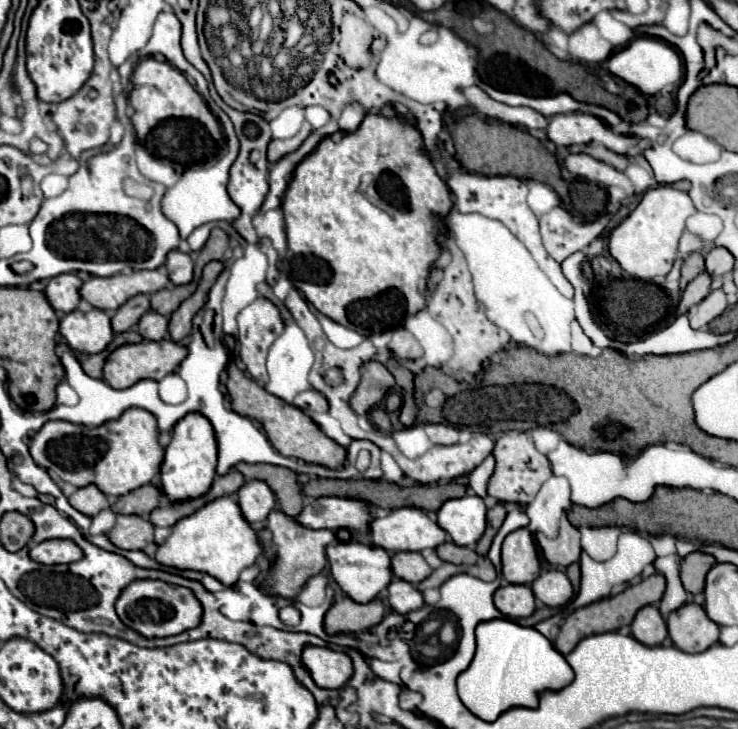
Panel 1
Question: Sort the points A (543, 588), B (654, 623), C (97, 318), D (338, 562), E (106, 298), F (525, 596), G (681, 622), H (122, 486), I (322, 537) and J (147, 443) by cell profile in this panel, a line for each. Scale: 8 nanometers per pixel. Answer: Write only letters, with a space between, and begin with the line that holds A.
A
B
C
D
E
F
G
H J
I

